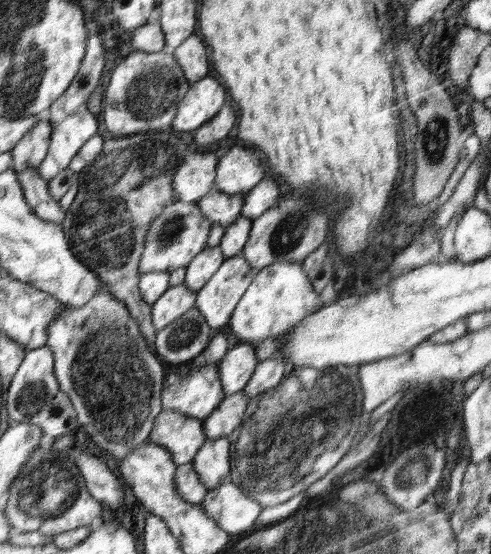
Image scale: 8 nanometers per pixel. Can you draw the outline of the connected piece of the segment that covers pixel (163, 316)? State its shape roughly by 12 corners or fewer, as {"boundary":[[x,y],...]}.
{"boundary":[[183,284],[151,304],[154,326],[182,318],[196,305],[196,292]]}

